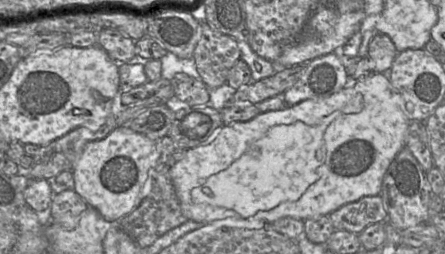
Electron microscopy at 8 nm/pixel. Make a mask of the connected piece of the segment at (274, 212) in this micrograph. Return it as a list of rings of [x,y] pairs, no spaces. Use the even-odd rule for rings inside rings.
[[[375,72],[357,80],[352,87],[344,86],[340,91],[327,98],[305,100],[293,106],[286,105],[281,110],[260,112],[246,122],[223,125],[209,142],[184,151],[169,172],[183,215],[187,220],[193,220],[203,225],[224,218],[247,219],[252,216],[253,219],[264,220],[267,224],[273,224],[284,217],[305,221],[330,215],[343,205],[355,202],[364,196],[379,195],[388,166],[398,152],[405,147],[406,132],[410,123],[404,111],[401,95],[390,83],[387,73]]]

